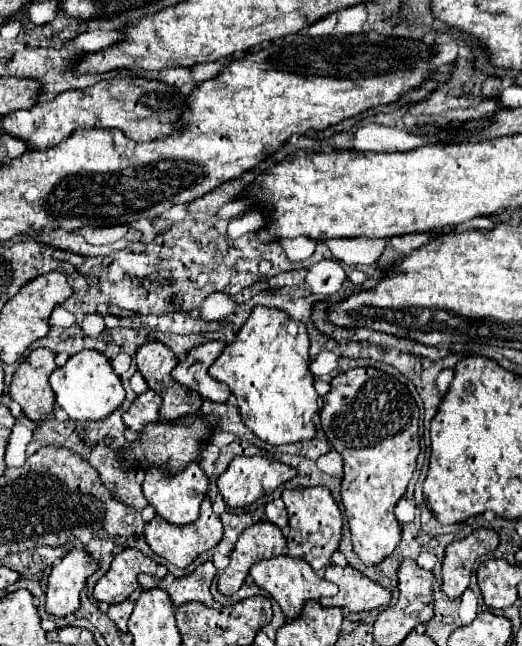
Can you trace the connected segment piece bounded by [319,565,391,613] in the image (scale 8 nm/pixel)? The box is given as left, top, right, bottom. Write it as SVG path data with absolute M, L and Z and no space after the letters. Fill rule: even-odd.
M329 565L325 569L325 579L339 587L339 593L329 599L321 599L323 607L345 607L353 611L371 611L391 601L391 591L383 589L379 583L371 581L353 567Z

